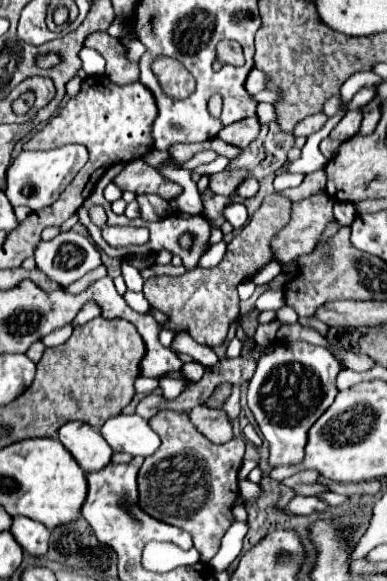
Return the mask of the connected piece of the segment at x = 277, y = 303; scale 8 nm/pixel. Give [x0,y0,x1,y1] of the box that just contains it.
[256,292,282,310]

